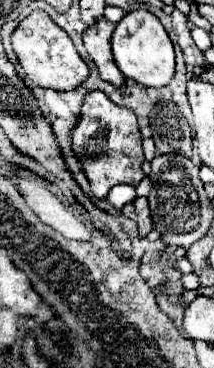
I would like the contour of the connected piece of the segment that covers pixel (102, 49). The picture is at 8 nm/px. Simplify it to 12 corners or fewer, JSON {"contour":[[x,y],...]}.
{"contour":[[95,21],[83,45],[101,79],[121,87],[125,77],[111,53],[115,23]]}

